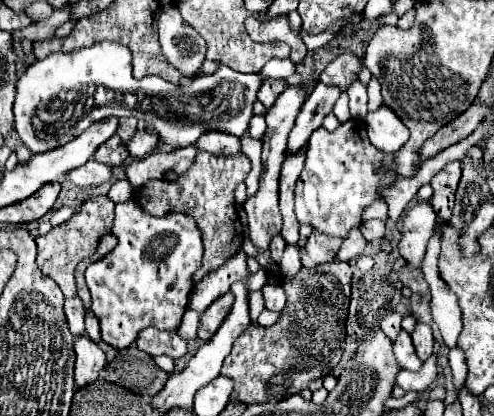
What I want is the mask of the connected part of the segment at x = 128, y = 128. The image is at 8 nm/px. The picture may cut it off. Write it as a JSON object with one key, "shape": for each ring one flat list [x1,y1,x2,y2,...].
{"shape":[[132,116,120,120,120,124,118,124,118,132,116,132,116,134,122,138,122,142,128,142,128,140,134,136,134,132,136,132,136,122,138,122,138,120,132,118]]}

